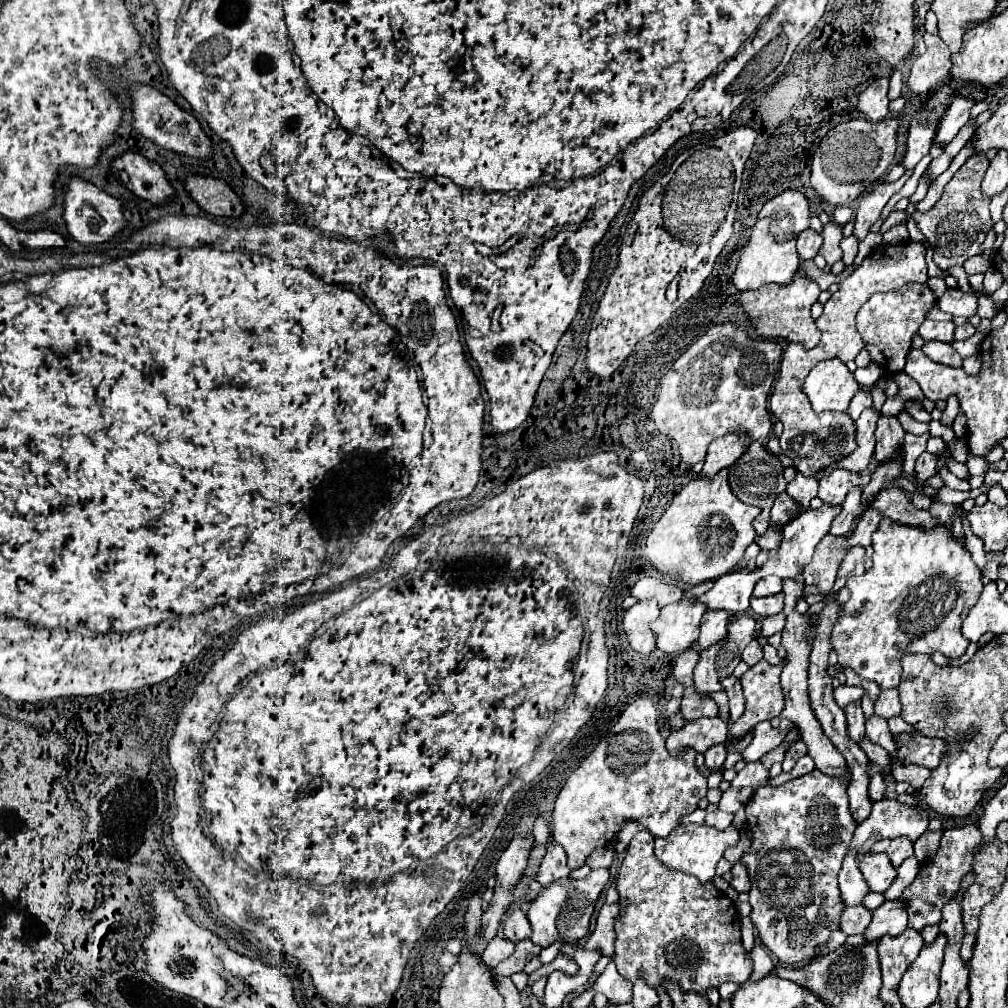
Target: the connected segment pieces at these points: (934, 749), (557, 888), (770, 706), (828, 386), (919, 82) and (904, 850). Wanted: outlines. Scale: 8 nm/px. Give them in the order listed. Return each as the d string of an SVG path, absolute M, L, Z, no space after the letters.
M919 732L913 736L901 734L901 738L895 738L899 746L899 756L903 762L913 762L921 764L925 768L937 768L941 758L949 752L949 744L943 742L941 738L927 738Z
M599 868L599 870L593 870L583 880L561 878L557 882L549 884L545 890L541 890L537 894L537 898L531 902L531 908L527 912L529 922L533 926L531 940L535 944L547 948L559 938L563 938L567 942L575 942L575 940L583 938L587 934L587 930L589 930L589 918L593 914L595 902L597 902L599 894L601 894L601 890L605 888L607 882L609 882L609 870L607 868Z
M761 660L741 676L741 686L745 694L745 712L731 724L729 732L733 736L745 736L761 720L771 720L783 710L781 702L781 684L779 674L781 666L771 666L767 660Z
M839 358L819 362L803 384L803 392L809 396L815 412L845 412L859 388L853 372Z
M923 34L927 52L917 56L913 60L911 72L909 72L909 88L915 94L935 90L943 82L949 80L951 70L951 52L937 34Z
M905 836L893 838L893 840L885 838L885 840L875 842L875 844L871 846L871 852L885 852L885 854L889 856L891 864L893 864L895 868L899 868L905 858L913 856L913 842L911 842L909 838L905 838Z

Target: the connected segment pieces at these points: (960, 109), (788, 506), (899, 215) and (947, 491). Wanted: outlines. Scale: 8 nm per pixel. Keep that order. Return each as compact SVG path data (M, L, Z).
M953 98L945 110L945 116L937 124L935 142L947 144L955 138L955 134L969 122L969 110L975 102L967 98Z
M783 492L783 494L777 496L777 500L775 500L773 508L771 508L769 526L779 530L789 522L789 518L795 518L799 512L803 512L803 506L795 498L791 498L787 492Z
M893 210L893 212L887 216L887 220L883 222L881 232L889 230L891 226L897 226L897 224L907 224L907 212L905 212L905 210Z
M944 485L932 499L947 504L962 504L968 498L969 492L952 490Z

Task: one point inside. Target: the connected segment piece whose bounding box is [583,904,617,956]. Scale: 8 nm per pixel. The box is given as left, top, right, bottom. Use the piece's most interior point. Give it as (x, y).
(603, 938)

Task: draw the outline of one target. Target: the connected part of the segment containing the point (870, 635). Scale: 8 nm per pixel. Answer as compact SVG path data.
M883 518L873 532L873 566L859 580L847 580L851 598L841 606L841 618L831 630L831 644L839 654L839 664L855 670L861 678L877 682L881 688L897 688L901 678L901 658L911 652L931 654L939 650L945 656L959 658L969 640L961 634L961 624L983 590L981 572L973 564L971 554L961 546L943 524L929 530L921 526L899 524Z

